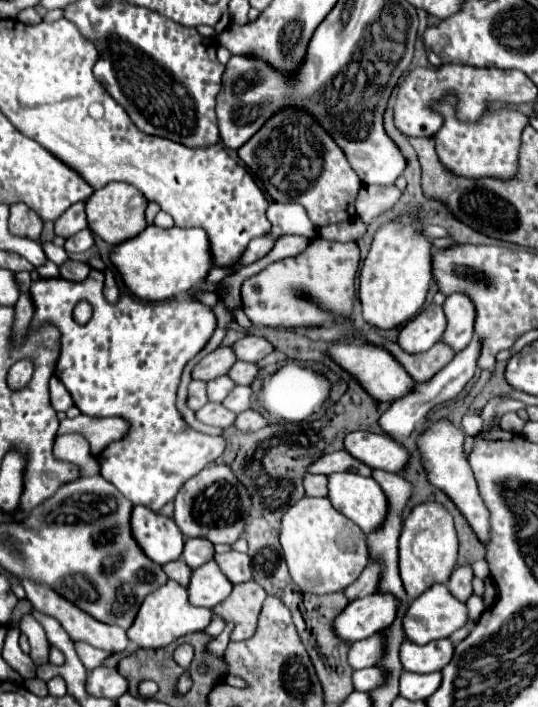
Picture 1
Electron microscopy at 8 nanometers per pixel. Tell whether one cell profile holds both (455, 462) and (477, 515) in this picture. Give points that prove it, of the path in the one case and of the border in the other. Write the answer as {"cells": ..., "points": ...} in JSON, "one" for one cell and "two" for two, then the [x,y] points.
{"cells":"one","points":[[469,491]]}

